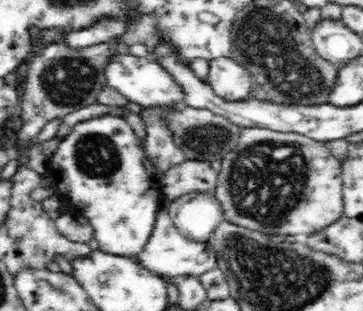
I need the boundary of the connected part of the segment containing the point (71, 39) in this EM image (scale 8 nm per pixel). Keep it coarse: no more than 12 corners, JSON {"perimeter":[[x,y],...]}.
{"perimeter":[[122,20],[68,33],[63,45],[82,50],[107,43],[127,27]]}

